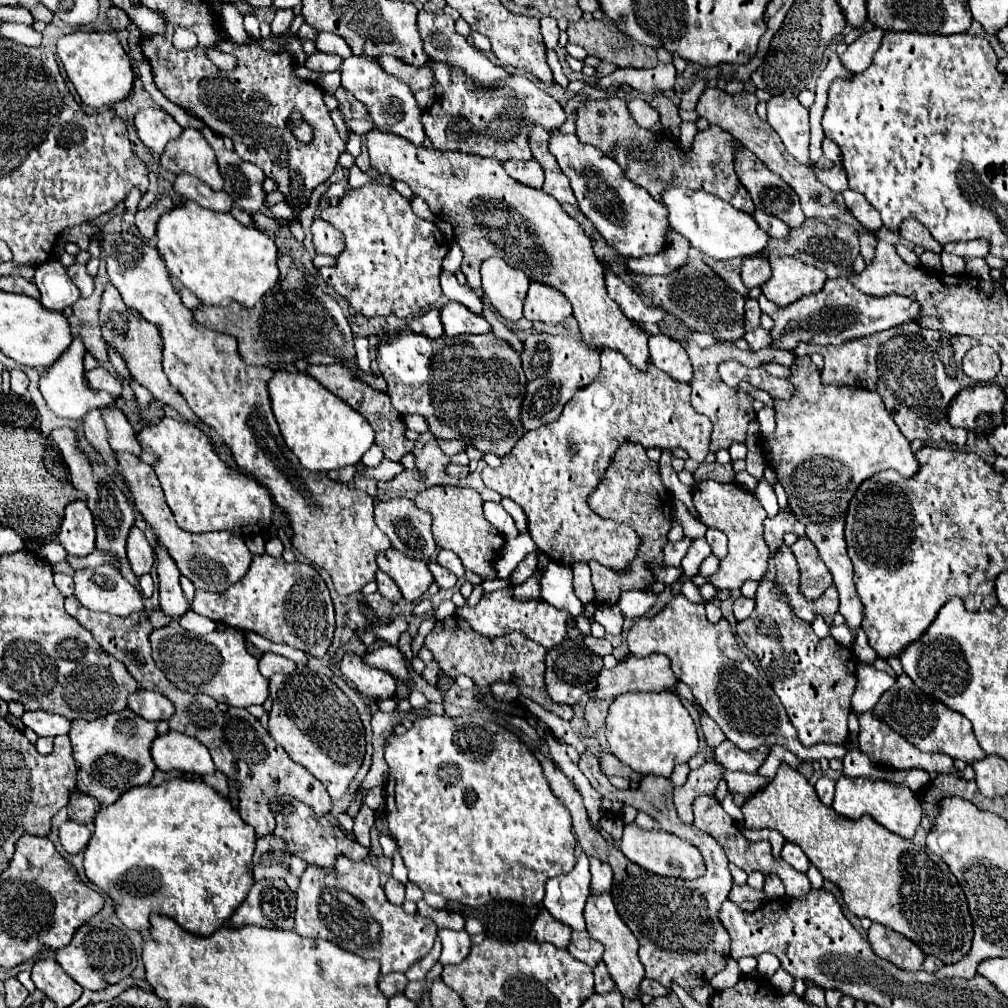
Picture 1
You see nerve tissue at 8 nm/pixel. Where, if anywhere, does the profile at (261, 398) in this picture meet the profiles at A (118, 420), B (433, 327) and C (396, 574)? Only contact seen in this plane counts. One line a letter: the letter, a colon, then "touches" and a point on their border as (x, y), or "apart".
A: apart
B: apart
C: touches (377, 554)

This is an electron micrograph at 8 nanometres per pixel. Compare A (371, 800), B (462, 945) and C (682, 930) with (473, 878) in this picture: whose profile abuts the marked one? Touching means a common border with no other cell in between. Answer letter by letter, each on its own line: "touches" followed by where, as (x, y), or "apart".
A: touches (384, 796)
B: apart
C: touches (556, 797)

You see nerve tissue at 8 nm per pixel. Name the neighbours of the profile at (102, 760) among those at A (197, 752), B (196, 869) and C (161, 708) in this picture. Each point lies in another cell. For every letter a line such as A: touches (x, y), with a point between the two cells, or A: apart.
A: touches (150, 752)
B: touches (123, 792)
C: touches (140, 715)

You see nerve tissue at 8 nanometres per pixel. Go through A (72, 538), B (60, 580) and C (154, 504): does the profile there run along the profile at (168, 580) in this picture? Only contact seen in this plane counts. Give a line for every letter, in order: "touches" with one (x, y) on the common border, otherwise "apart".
A: apart
B: apart
C: touches (169, 556)

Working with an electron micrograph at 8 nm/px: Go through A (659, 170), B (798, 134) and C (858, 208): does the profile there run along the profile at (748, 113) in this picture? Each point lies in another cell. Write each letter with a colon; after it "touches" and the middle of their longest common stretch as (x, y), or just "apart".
A: touches (726, 131)
B: touches (785, 146)
C: touches (844, 201)

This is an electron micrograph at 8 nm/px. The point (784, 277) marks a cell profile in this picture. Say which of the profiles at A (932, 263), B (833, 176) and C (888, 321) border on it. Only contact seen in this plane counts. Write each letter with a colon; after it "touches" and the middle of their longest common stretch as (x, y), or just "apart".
A: apart
B: apart
C: touches (792, 301)

